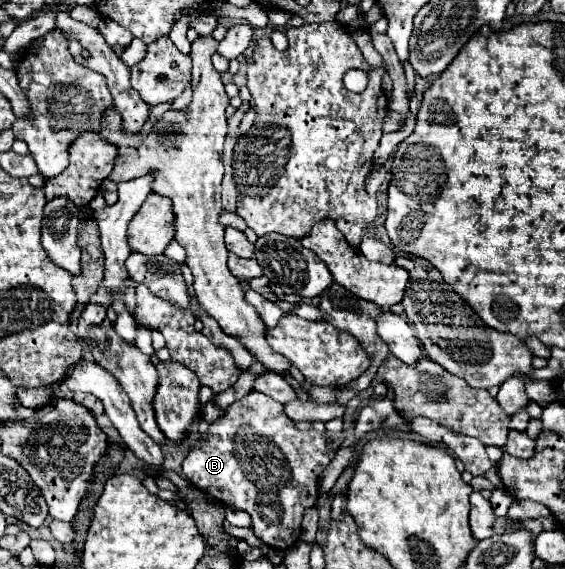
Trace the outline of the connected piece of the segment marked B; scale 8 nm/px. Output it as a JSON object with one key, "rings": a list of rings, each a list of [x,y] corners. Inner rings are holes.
{"rings":[[[253,390],[241,400],[237,400],[235,404],[227,406],[225,414],[209,424],[207,436],[199,438],[193,450],[183,460],[183,474],[193,486],[197,486],[207,496],[219,500],[229,508],[249,512],[253,518],[253,532],[259,540],[263,540],[271,548],[287,550],[299,542],[303,512],[305,508],[317,504],[319,476],[333,460],[343,440],[343,436],[331,436],[331,438],[333,438],[333,446],[329,446],[323,436],[311,438],[309,434],[301,432],[295,426],[295,422],[285,414],[283,404],[271,400],[271,396],[263,392]]]}

